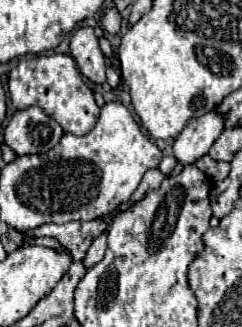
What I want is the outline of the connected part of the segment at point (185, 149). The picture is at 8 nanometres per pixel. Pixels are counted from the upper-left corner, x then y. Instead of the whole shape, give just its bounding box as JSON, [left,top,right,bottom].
[173,111,223,165]

